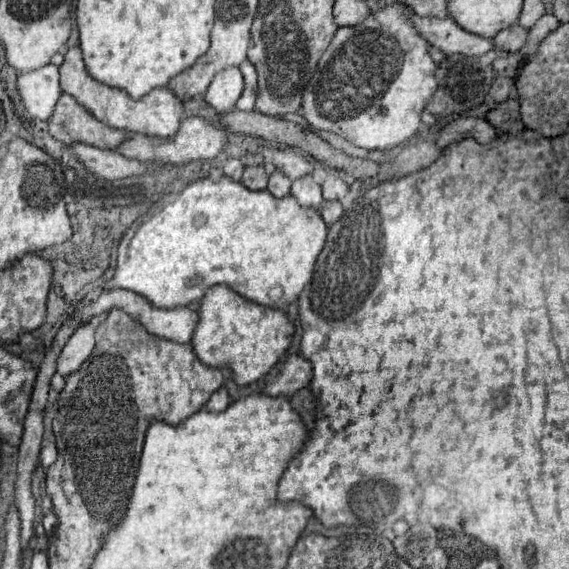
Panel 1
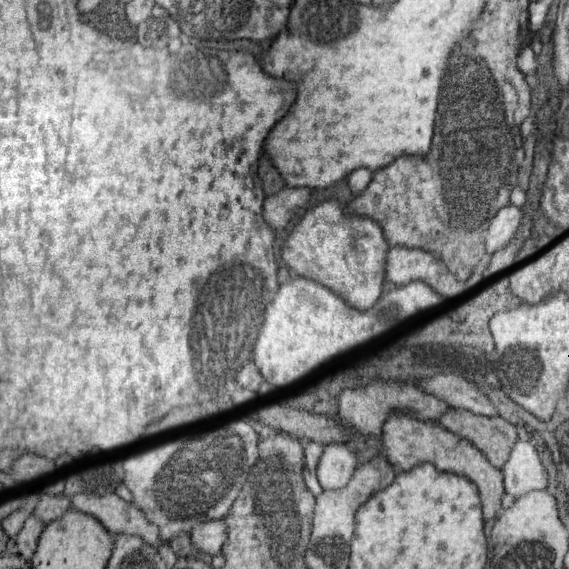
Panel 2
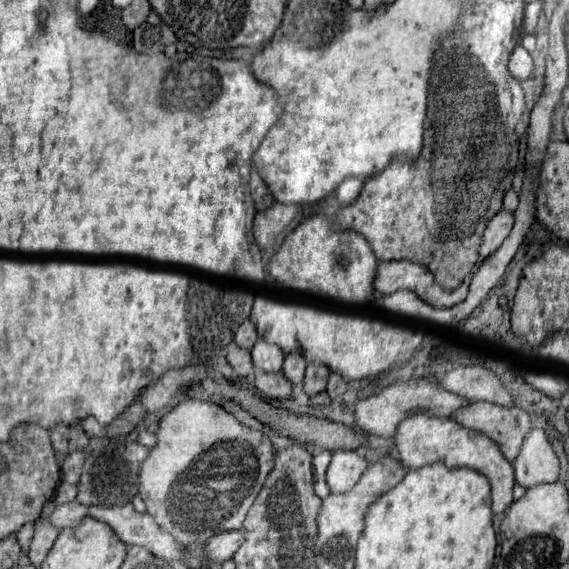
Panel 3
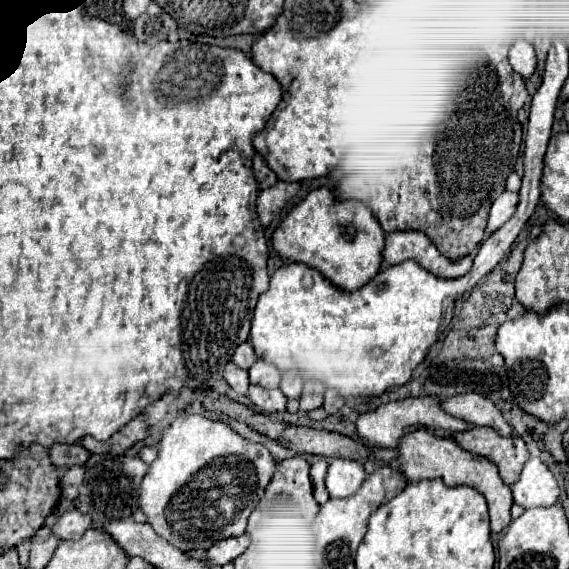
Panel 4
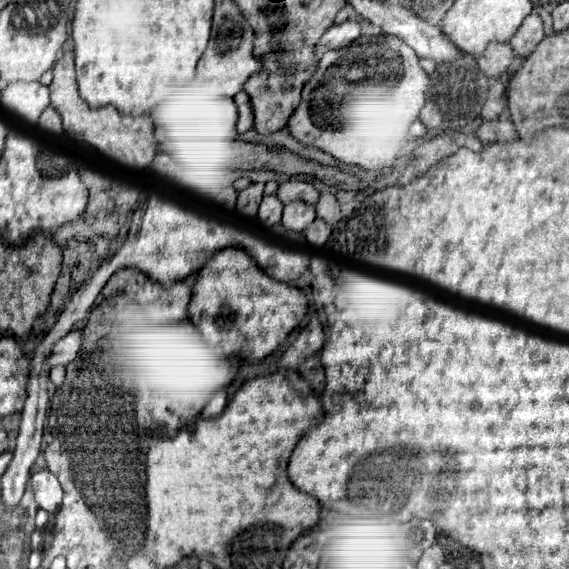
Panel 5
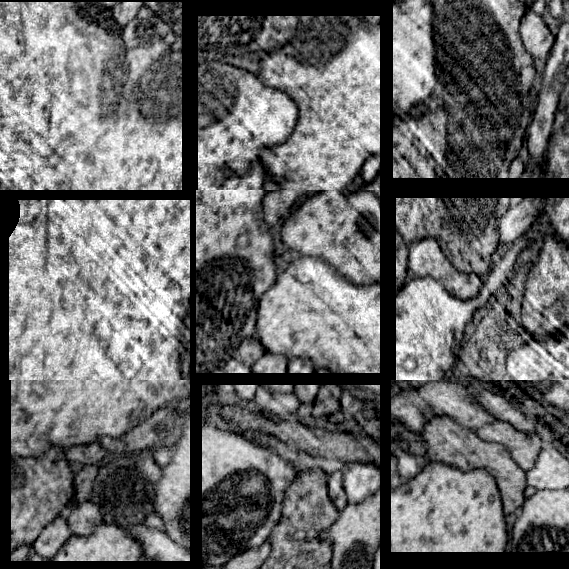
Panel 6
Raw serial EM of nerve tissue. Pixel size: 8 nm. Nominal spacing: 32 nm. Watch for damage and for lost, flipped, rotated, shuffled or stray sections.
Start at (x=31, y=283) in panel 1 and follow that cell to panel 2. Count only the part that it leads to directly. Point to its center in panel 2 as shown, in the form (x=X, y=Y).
(x=562, y=255)

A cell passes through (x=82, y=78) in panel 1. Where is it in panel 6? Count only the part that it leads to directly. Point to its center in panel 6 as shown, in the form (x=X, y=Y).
(x=449, y=443)

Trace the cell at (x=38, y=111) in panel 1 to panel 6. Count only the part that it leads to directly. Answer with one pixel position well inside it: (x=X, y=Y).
(x=554, y=473)

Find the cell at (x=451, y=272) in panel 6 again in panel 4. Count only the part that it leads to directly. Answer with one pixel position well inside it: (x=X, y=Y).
(x=416, y=246)

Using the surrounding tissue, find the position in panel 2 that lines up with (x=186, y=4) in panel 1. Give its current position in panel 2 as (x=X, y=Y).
(x=377, y=559)

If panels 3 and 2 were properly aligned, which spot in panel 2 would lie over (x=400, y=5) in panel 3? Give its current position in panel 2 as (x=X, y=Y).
(x=406, y=4)

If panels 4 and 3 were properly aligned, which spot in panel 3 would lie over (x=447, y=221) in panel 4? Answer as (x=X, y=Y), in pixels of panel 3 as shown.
(x=443, y=245)

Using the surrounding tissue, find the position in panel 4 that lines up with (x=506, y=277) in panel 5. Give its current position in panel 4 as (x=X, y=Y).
(x=53, y=323)

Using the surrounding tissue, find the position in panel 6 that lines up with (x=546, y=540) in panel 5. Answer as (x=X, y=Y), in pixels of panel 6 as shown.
(x=7, y=31)

